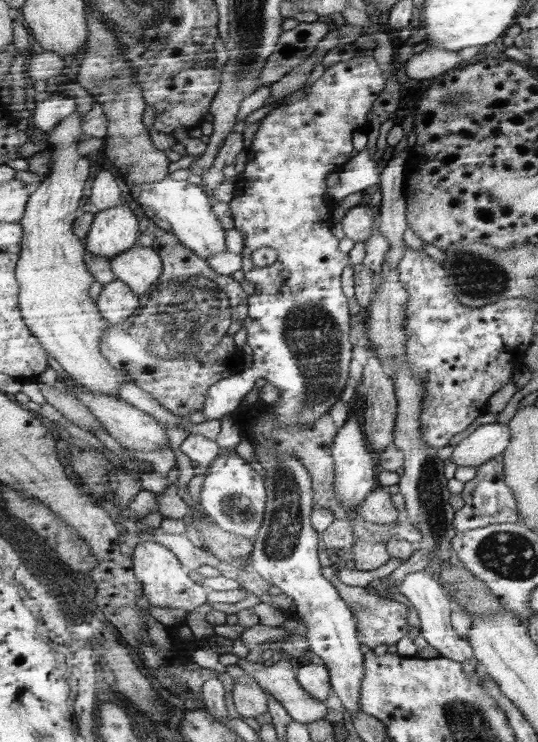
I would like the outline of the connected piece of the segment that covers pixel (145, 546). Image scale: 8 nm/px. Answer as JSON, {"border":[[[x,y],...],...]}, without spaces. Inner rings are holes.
{"border":[[[141,528],[142,542],[136,545],[131,557],[134,561],[134,574],[144,583],[144,598],[152,607],[179,609],[186,612],[194,612],[196,608],[207,604],[210,589],[190,579],[189,572],[178,560],[178,557],[162,543],[150,540],[151,533],[146,528]]]}

